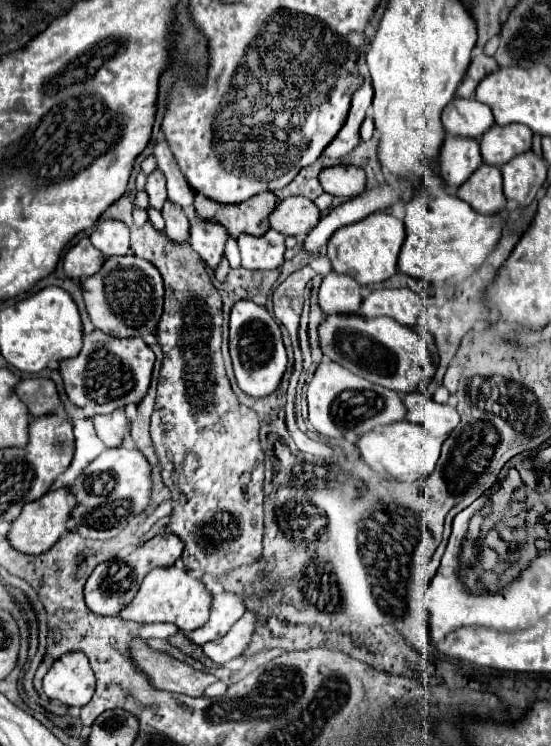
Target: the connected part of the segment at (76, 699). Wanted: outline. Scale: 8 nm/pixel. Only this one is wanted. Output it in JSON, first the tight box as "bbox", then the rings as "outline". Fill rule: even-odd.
{"bbox":[43,653,95,707],"outline":[[[67,653],[43,677],[43,693],[67,707],[83,707],[95,691],[95,675],[83,653]]]}

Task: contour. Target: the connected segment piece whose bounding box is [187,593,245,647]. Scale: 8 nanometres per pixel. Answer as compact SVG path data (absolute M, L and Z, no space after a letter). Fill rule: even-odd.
M219 593L213 597L209 621L199 629L189 631L187 639L193 645L203 647L205 643L209 643L213 639L223 637L233 627L233 623L241 619L243 613L245 613L245 605L243 605L241 597L237 597L233 593Z

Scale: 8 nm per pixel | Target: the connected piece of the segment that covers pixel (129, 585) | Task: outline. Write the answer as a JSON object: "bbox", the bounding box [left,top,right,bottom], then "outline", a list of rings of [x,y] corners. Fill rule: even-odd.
{"bbox":[85,533,183,615],"outline":[[[173,533],[169,535],[157,535],[153,537],[149,543],[145,543],[143,547],[139,547],[131,557],[127,559],[113,559],[113,561],[107,561],[107,563],[101,563],[95,567],[95,571],[91,573],[87,585],[85,585],[85,603],[87,607],[97,613],[97,615],[117,615],[139,591],[139,585],[143,581],[143,577],[155,569],[155,567],[169,567],[173,565],[179,557],[181,557],[181,551],[183,551],[183,545],[181,545],[181,539]],[[165,547],[169,551],[169,557],[163,557],[165,555]]]}

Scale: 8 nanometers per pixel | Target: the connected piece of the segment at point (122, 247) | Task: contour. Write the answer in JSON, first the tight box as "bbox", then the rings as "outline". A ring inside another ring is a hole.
{"bbox":[91,221,129,255],"outline":[[[101,221],[91,233],[91,243],[105,255],[127,255],[129,251],[129,227],[121,221]]]}

